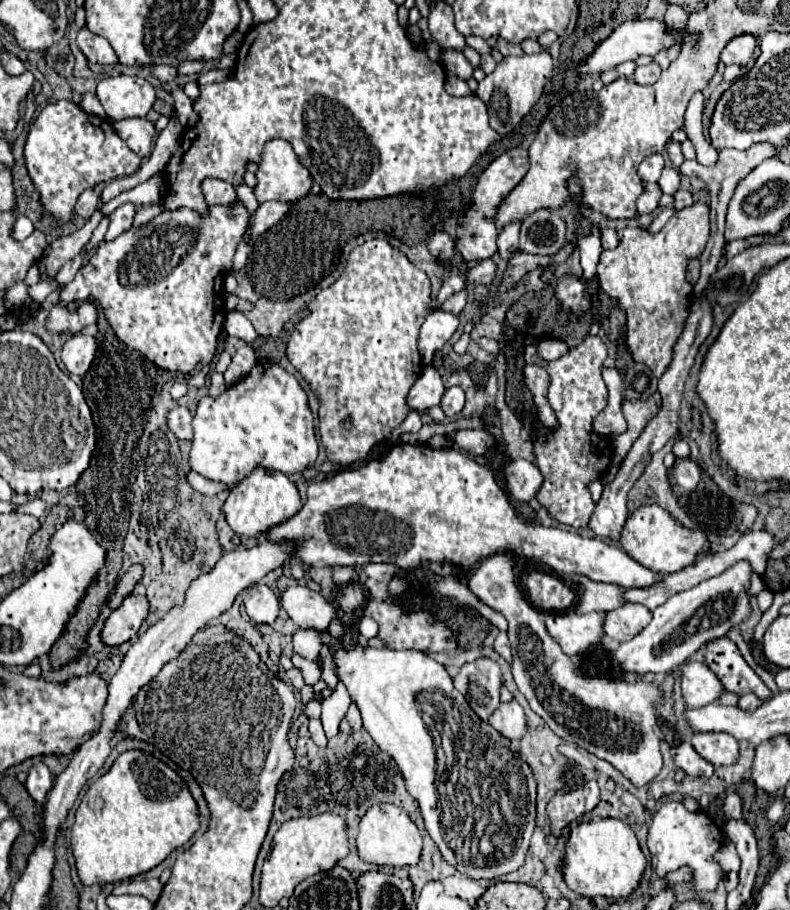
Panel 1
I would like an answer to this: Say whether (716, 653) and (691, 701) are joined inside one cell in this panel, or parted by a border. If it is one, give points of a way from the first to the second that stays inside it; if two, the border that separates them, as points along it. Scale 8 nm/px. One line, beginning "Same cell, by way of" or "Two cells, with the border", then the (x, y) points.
Two cells, with the border (705, 662), (707, 667), (719, 677), (724, 690)

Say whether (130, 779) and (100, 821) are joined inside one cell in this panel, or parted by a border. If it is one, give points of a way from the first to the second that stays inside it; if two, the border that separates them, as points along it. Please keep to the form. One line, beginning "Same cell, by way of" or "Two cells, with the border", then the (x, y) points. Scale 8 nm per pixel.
Same cell, by way of (111, 812)

